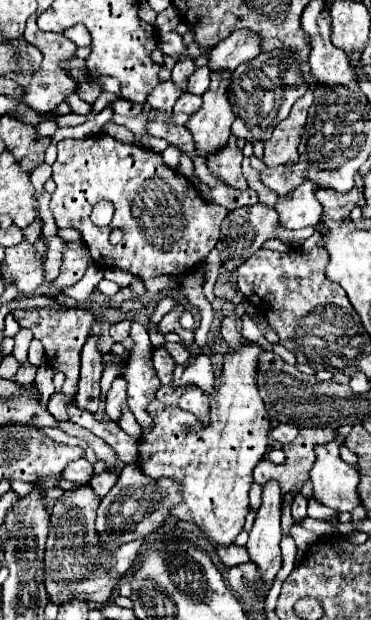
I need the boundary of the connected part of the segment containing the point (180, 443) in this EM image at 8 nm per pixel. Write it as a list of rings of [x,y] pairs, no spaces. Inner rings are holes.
[[[244,346],[232,354],[224,356],[224,370],[216,378],[216,388],[212,392],[214,398],[210,398],[210,410],[212,410],[212,424],[202,426],[190,412],[180,410],[180,406],[168,406],[154,400],[148,406],[148,412],[154,418],[154,426],[150,430],[142,432],[138,441],[138,466],[144,474],[150,478],[170,476],[184,484],[184,500],[174,506],[170,512],[178,520],[188,520],[196,526],[200,526],[210,544],[232,544],[238,532],[244,526],[244,518],[248,514],[248,490],[252,484],[252,470],[262,460],[266,448],[268,448],[268,430],[270,430],[270,418],[266,414],[264,402],[258,394],[256,386],[256,362],[258,362],[260,346]]]

